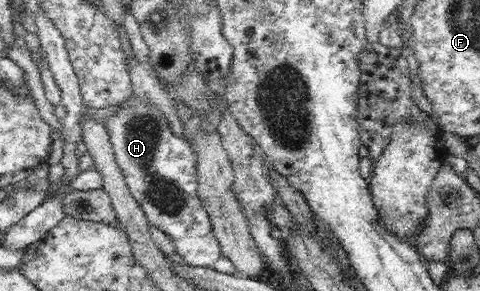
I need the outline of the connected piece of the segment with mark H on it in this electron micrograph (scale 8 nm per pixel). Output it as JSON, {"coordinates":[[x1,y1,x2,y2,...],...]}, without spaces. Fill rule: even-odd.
{"coordinates":[[134,92,127,101,118,105,114,116,106,118,104,126,126,185,151,225,168,235,175,252,185,263,213,267,222,257,222,250,213,233,210,217,197,194,198,159,191,144,175,136,167,117]]}

